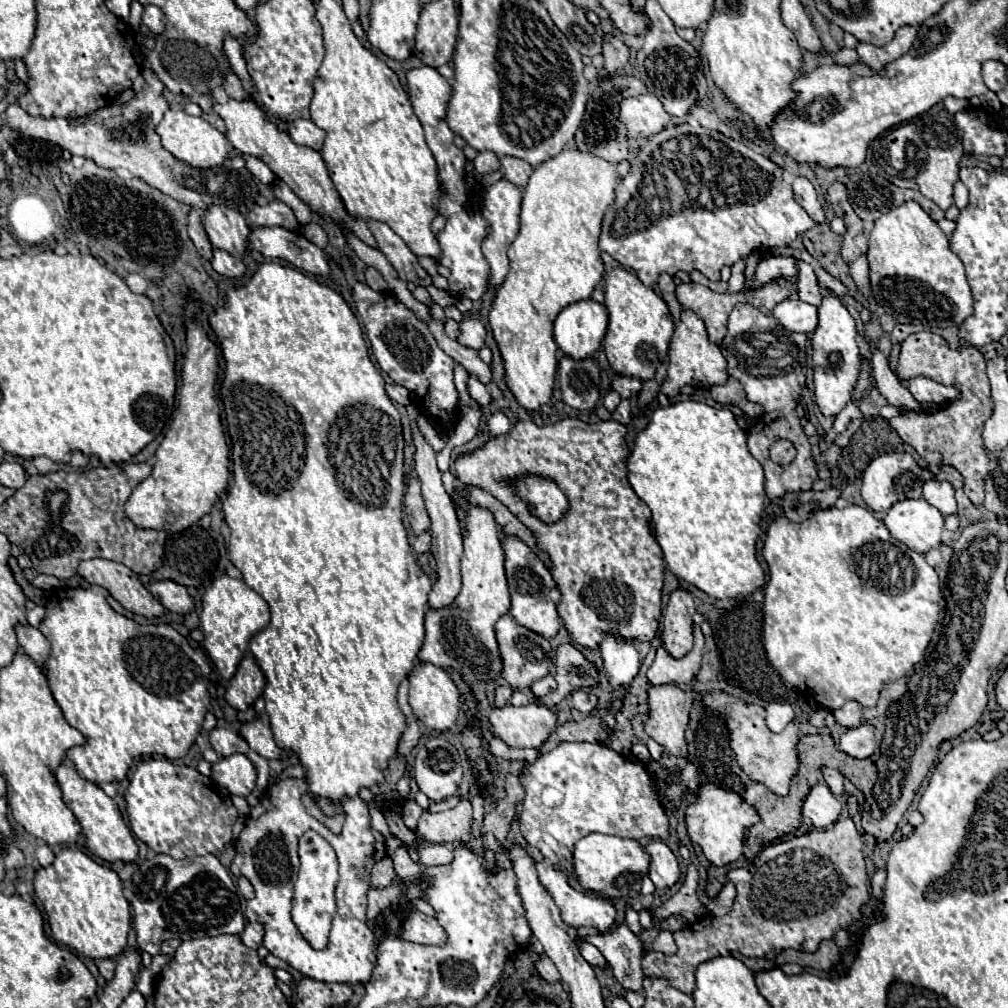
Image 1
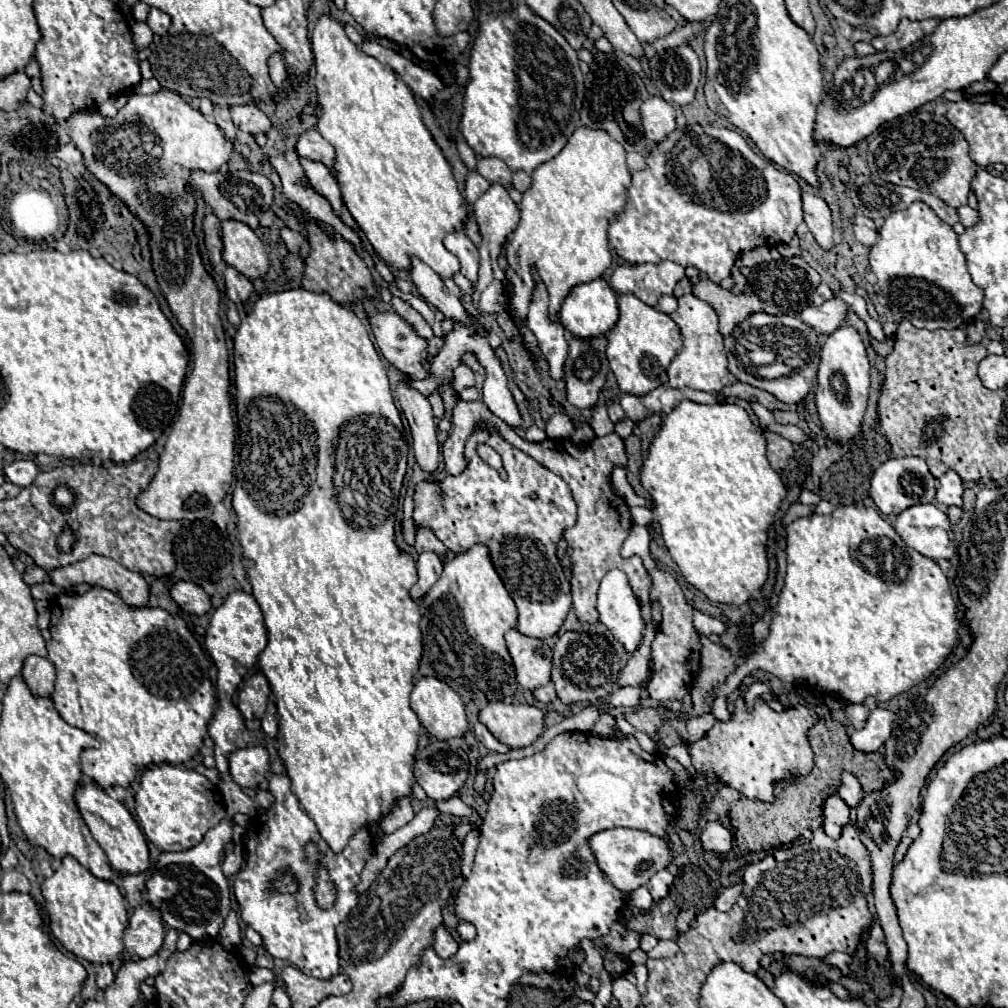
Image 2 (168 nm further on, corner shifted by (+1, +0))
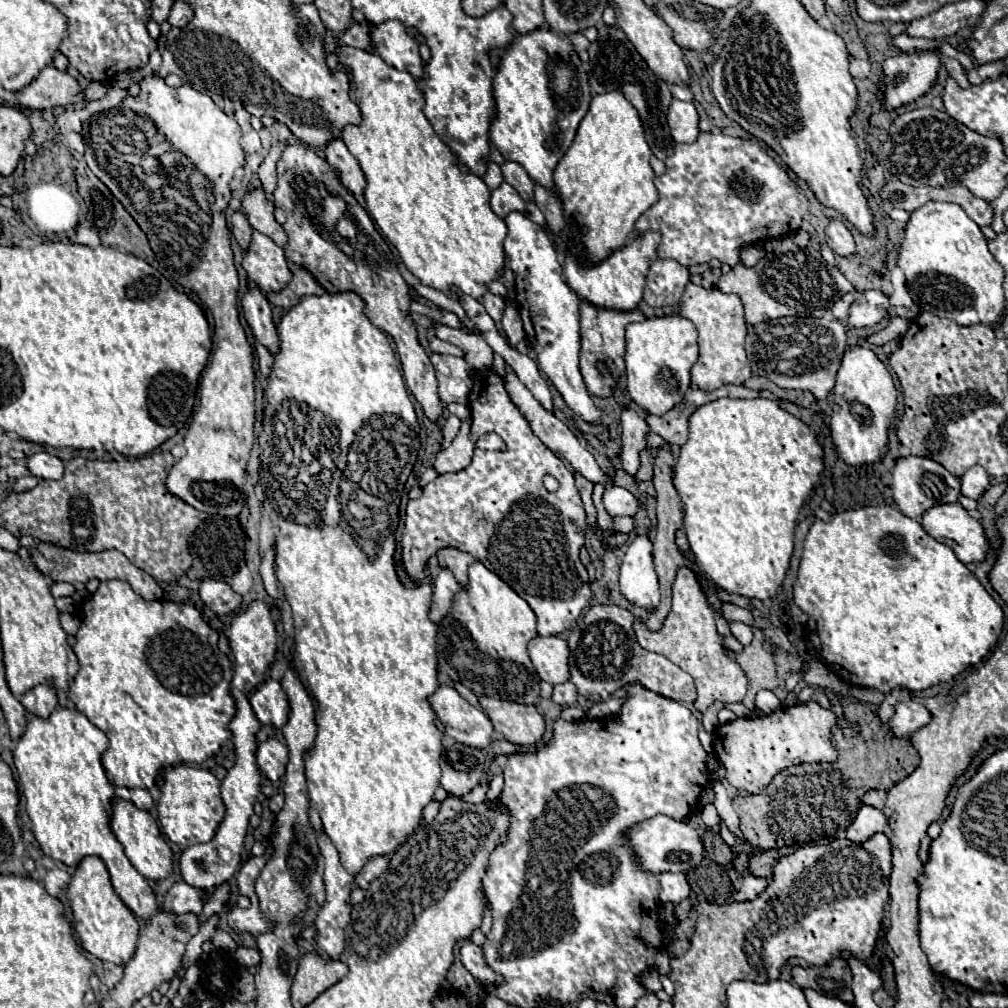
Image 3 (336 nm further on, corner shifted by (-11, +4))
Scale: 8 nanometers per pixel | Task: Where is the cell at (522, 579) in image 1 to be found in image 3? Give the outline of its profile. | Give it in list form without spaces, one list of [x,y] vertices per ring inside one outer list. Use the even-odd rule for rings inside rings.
[[[494,370],[472,372],[474,386],[470,392],[468,408],[472,414],[472,428],[470,440],[476,442],[478,436],[484,432],[496,432],[506,442],[504,452],[486,452],[474,448],[472,464],[454,474],[440,474],[436,480],[424,486],[420,498],[410,500],[406,508],[406,526],[402,536],[402,562],[406,572],[412,580],[422,580],[424,566],[430,556],[436,554],[438,548],[454,546],[472,554],[492,572],[496,572],[508,586],[512,586],[534,610],[538,618],[538,634],[550,636],[570,630],[582,610],[590,602],[590,586],[588,586],[588,572],[584,564],[578,560],[580,546],[584,544],[586,534],[586,514],[582,506],[582,498],[574,484],[574,474],[564,466],[564,462],[546,448],[540,438],[530,430],[526,418],[518,412],[518,408],[510,402],[504,382]],[[550,474],[560,482],[560,488],[550,494],[544,490],[542,478]]]

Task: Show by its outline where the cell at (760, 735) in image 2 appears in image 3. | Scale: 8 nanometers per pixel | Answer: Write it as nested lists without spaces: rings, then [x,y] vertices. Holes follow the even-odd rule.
[[[816,702],[796,704],[778,710],[774,716],[738,718],[736,722],[718,726],[714,732],[714,752],[726,770],[724,778],[734,788],[750,794],[762,794],[772,778],[788,766],[834,762],[836,750],[830,744],[830,730],[834,724],[834,712],[820,708]]]

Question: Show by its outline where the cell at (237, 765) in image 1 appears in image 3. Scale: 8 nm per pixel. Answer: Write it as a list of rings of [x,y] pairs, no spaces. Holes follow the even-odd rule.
[[[268,738],[268,740],[260,742],[258,748],[256,748],[256,764],[258,764],[258,770],[272,784],[276,784],[284,776],[286,764],[288,764],[288,748],[286,748],[286,744],[282,744],[276,738]]]

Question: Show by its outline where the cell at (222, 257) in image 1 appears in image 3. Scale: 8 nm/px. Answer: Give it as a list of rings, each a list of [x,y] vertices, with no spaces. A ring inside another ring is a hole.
[[[250,284],[248,292],[242,296],[240,302],[242,302],[244,318],[252,328],[254,336],[258,338],[258,342],[264,344],[272,354],[278,352],[278,336],[276,336],[276,326],[272,322],[272,308],[264,292],[258,286]]]

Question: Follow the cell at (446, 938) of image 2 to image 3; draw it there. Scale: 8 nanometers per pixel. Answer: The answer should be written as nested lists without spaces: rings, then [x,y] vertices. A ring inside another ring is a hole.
[[[464,940],[462,948],[460,948],[460,962],[466,966],[466,970],[478,980],[478,982],[486,982],[486,984],[498,984],[502,982],[500,976],[496,976],[484,962],[482,956],[482,948],[476,946],[472,940]]]

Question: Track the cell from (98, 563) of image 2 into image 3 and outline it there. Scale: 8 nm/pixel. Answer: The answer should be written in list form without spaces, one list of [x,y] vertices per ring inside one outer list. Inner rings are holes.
[[[40,542],[36,550],[32,550],[32,560],[34,566],[52,582],[68,582],[68,584],[86,584],[90,578],[98,580],[124,580],[132,586],[136,594],[140,594],[144,600],[160,600],[162,598],[162,588],[156,584],[152,576],[148,576],[144,570],[136,568],[122,552],[118,550],[108,550],[108,552],[72,552],[48,542]]]

